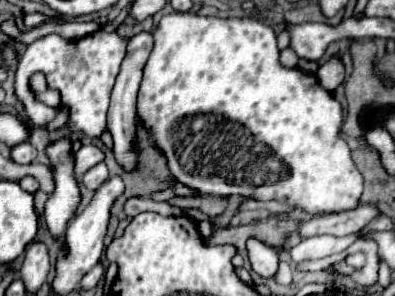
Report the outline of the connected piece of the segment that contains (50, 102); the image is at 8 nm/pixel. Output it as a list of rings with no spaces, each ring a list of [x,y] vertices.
[[[37,72],[37,74],[31,74],[29,78],[29,88],[33,92],[33,96],[43,102],[45,106],[51,106],[51,108],[61,108],[61,94],[59,90],[53,90],[47,86],[45,82],[45,74]]]

